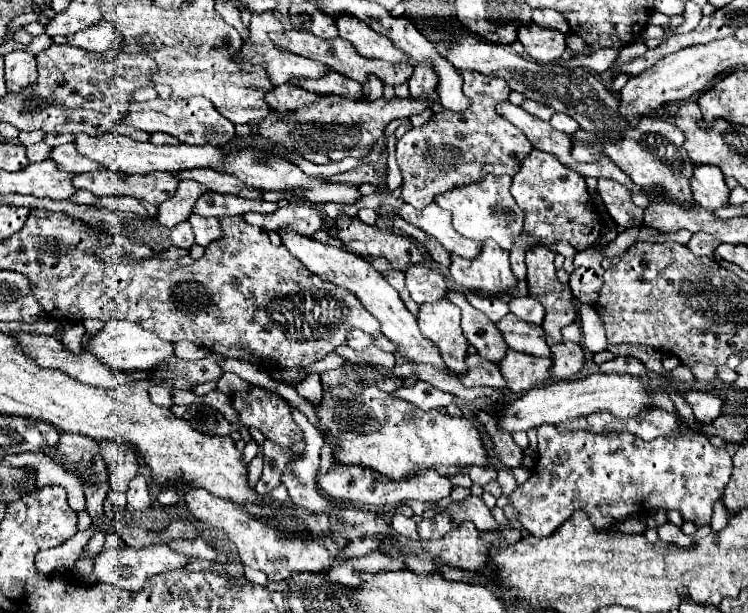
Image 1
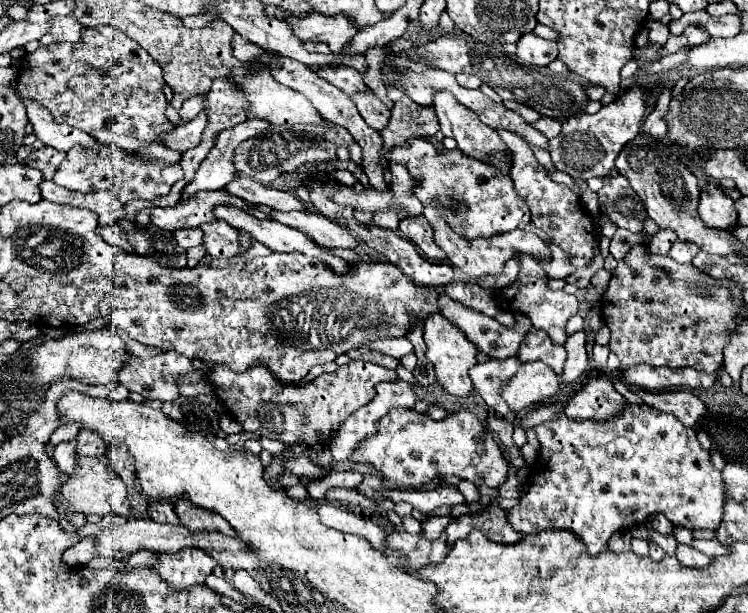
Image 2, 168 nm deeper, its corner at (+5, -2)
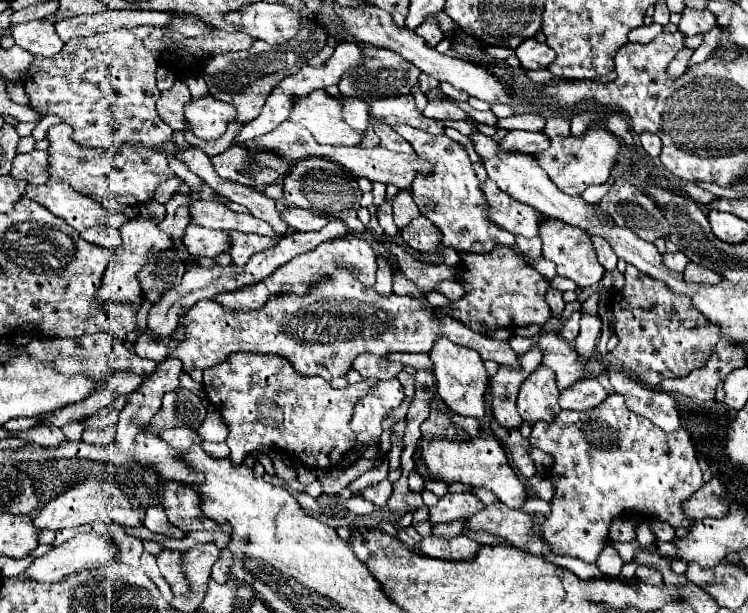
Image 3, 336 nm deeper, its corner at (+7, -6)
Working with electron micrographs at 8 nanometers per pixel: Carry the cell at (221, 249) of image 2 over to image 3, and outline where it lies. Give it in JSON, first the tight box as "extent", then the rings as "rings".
{"extent":[227,232,273,266],"rings":[[[227,232],[229,234],[229,248],[227,254],[231,256],[235,266],[241,266],[249,260],[253,252],[261,252],[263,248],[271,248],[273,242],[265,236],[257,234],[241,234],[241,232]]]}

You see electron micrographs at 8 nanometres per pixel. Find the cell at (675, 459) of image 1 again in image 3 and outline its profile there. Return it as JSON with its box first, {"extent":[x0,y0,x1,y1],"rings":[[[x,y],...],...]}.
{"extent":[529,394,703,562],"rings":[[[611,394],[601,408],[593,412],[569,412],[561,410],[553,422],[535,422],[531,426],[529,444],[541,448],[553,458],[549,474],[553,480],[553,498],[551,514],[533,528],[545,544],[557,556],[571,556],[583,562],[595,562],[599,552],[609,540],[609,526],[619,514],[635,514],[639,518],[657,518],[675,528],[691,528],[693,520],[683,512],[683,502],[689,500],[703,484],[703,472],[699,468],[695,446],[687,430],[679,428],[677,432],[663,432],[651,420],[631,412],[621,394]]]}

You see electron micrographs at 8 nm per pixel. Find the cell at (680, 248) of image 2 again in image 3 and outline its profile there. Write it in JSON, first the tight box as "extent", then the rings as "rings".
{"extent":[663,252,689,272],"rings":[[[675,252],[675,254],[663,254],[663,260],[665,260],[665,266],[669,266],[671,270],[677,270],[677,272],[683,272],[689,258],[683,254],[683,252]]]}

